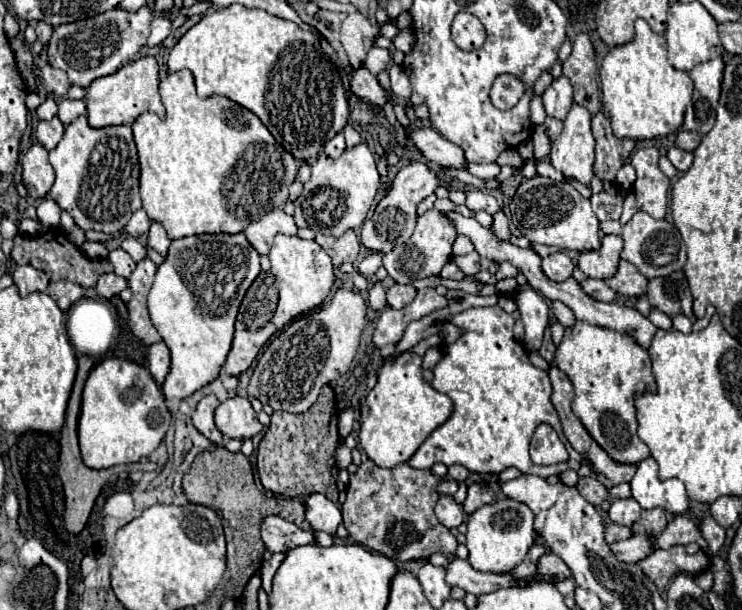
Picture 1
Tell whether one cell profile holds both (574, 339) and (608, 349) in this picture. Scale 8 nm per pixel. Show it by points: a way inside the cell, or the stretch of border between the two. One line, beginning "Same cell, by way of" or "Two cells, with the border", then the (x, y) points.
Same cell, by way of (587, 343)

